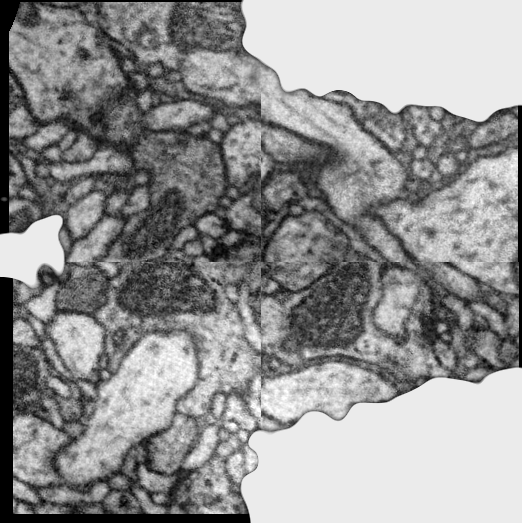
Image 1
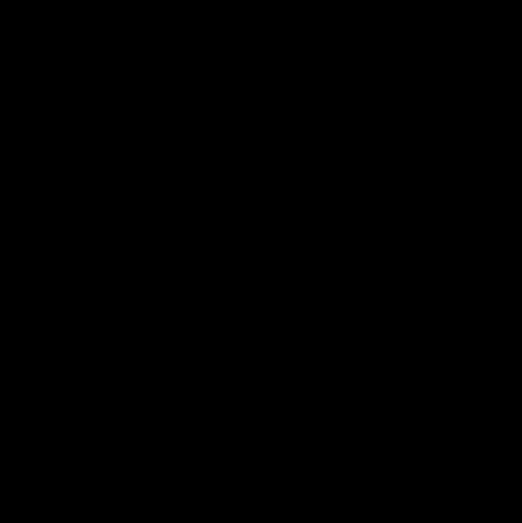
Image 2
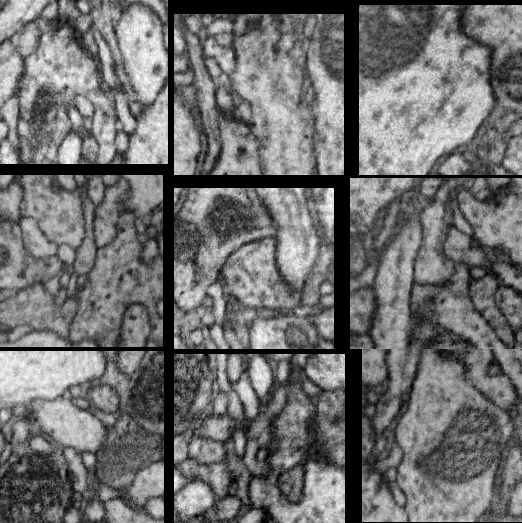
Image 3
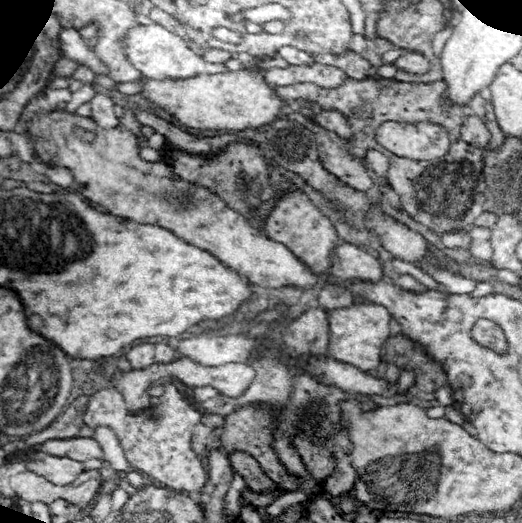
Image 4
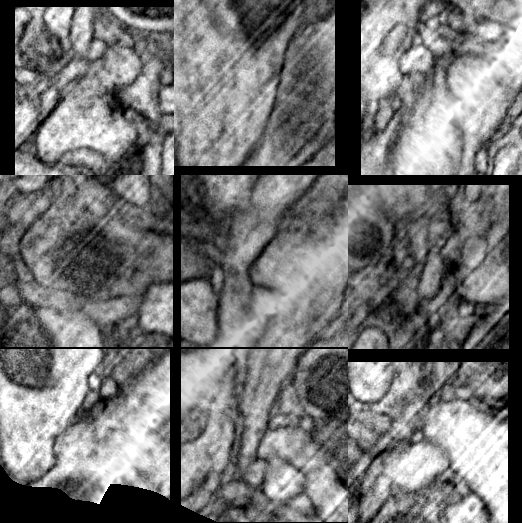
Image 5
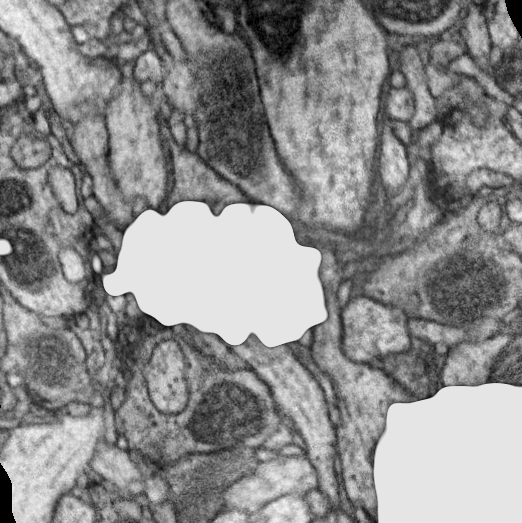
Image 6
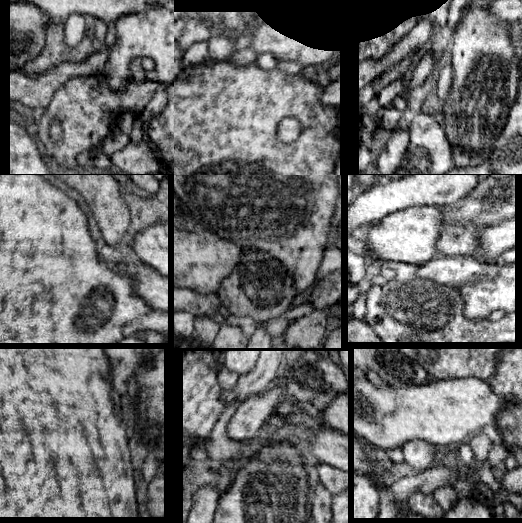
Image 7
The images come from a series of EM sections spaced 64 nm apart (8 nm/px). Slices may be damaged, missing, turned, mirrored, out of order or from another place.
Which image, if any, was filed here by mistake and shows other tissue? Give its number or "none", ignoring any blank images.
7

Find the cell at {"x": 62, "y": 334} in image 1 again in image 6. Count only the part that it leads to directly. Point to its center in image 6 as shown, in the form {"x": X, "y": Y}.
{"x": 113, "y": 465}

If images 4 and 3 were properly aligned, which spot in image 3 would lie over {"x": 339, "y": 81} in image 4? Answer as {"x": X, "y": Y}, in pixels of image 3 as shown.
{"x": 106, "y": 249}

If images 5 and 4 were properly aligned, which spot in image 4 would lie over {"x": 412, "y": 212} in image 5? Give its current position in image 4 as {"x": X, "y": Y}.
{"x": 261, "y": 97}

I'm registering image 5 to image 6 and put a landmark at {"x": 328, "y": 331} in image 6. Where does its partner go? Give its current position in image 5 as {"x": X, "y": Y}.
{"x": 232, "y": 316}

